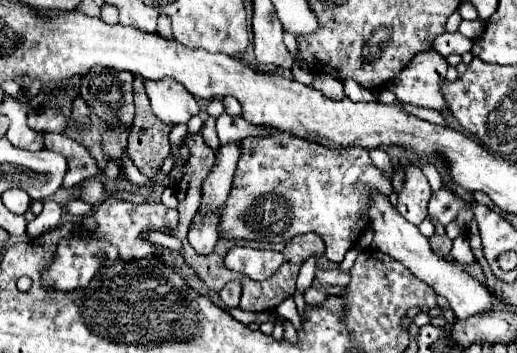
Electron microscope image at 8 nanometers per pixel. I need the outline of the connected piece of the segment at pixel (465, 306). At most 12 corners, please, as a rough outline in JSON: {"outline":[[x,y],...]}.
{"outline":[[381,193],[369,205],[373,247],[447,297],[457,319],[491,309],[493,295],[437,257]]}

